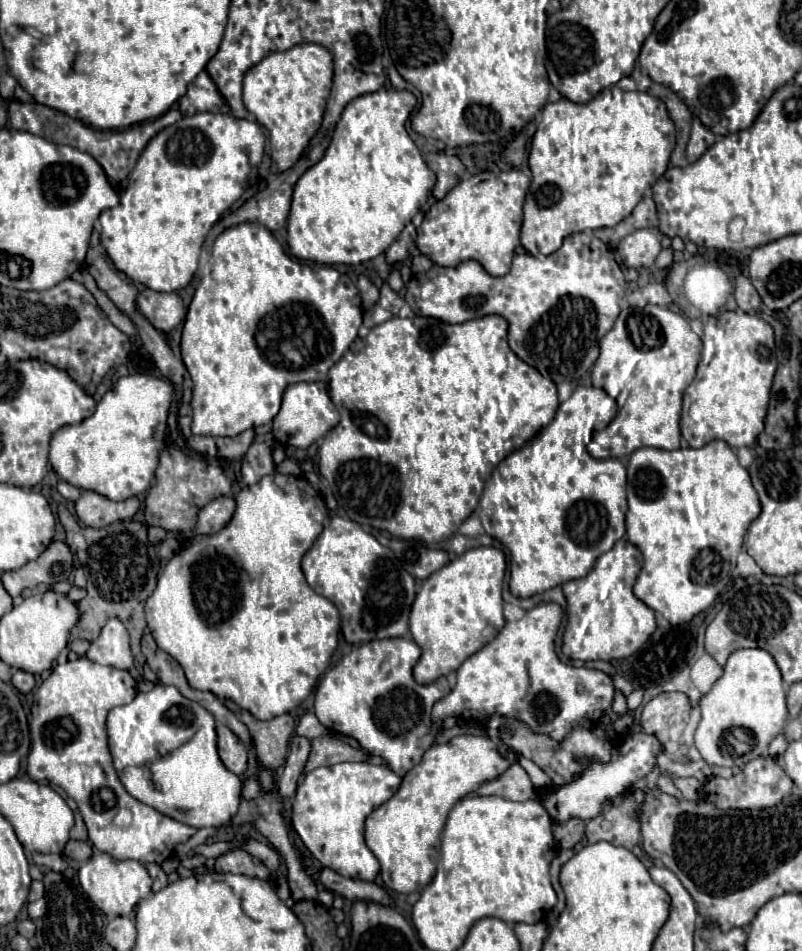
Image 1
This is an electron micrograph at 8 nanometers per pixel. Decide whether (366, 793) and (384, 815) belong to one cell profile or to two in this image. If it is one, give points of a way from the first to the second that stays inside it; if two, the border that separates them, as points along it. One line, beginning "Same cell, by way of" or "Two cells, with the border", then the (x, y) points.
Two cells, with the border (380, 874), (379, 860), (369, 850), (364, 839), (364, 825), (373, 810), (376, 810), (381, 804), (390, 800), (397, 793), (402, 777)

